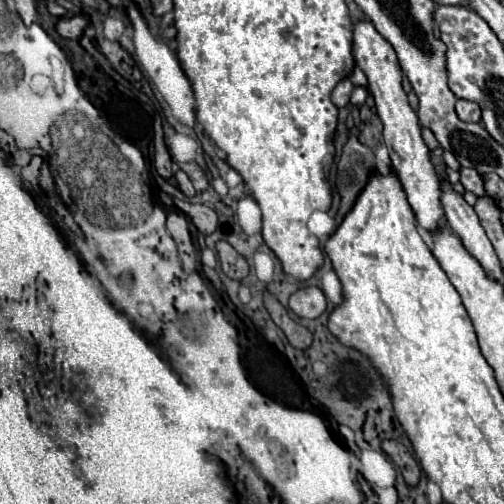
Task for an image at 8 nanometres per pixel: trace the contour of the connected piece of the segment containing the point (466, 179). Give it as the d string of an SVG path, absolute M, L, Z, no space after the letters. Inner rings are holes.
M460 167L460 183L464 185L466 191L472 191L476 197L486 197L486 189L484 189L484 179L482 175L476 171L476 169L466 169L466 167Z

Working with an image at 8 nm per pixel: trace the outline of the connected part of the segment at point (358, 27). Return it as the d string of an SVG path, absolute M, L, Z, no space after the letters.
M360 19L354 23L354 59L356 65L366 73L370 91L376 99L378 115L384 123L384 143L390 151L392 169L398 173L408 201L416 213L416 221L426 231L438 231L448 225L442 205L442 181L438 179L436 167L430 159L430 149L422 139L422 129L416 111L410 107L408 97L402 89L402 69L394 47L376 31L370 19Z

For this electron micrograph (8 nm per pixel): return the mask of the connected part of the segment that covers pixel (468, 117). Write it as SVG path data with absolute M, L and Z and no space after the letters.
M458 99L456 103L456 113L462 121L472 121L472 123L480 123L482 121L482 111L478 103L466 101L466 99Z

